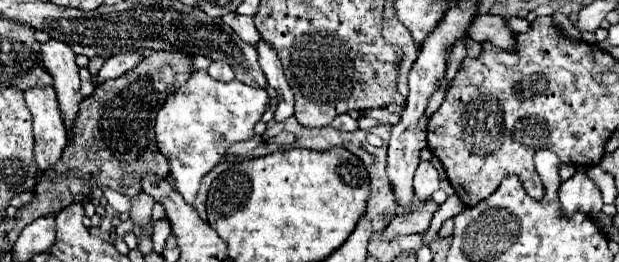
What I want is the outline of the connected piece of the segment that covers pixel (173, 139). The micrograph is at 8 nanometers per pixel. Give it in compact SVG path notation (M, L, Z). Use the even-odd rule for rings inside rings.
M194 70L186 84L168 96L156 114L156 146L170 162L170 176L186 202L194 202L200 180L222 160L234 142L254 136L254 126L266 112L268 102L266 90L240 84L238 80L216 82L206 70Z

